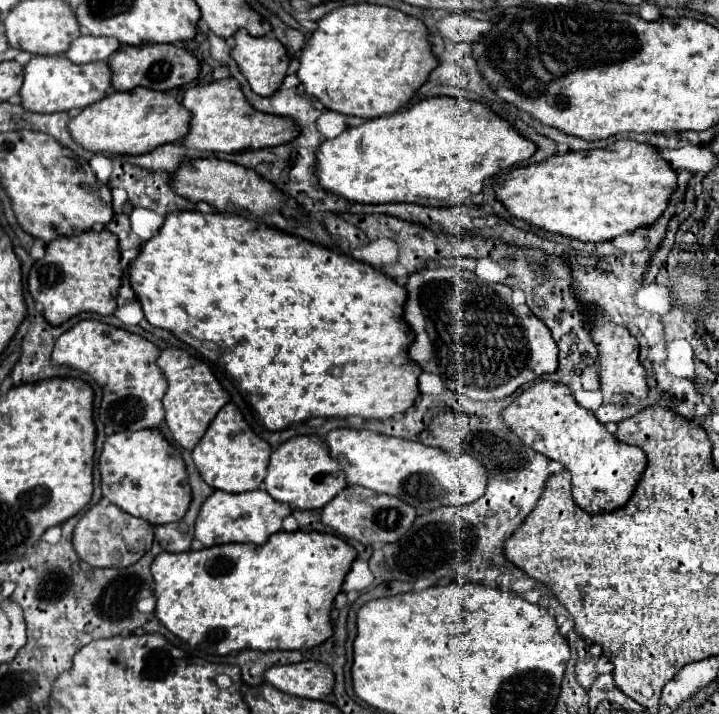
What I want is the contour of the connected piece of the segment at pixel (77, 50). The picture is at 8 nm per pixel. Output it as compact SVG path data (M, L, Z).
M80 36L72 42L66 56L76 64L88 64L96 60L108 60L112 52L116 52L120 42L116 38L96 38L96 36Z

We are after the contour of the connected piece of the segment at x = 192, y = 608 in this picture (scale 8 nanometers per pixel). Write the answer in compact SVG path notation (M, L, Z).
M278 532L266 544L218 544L180 554L162 552L152 564L156 616L178 638L208 654L252 650L314 648L332 634L330 610L358 552L340 536L328 532Z

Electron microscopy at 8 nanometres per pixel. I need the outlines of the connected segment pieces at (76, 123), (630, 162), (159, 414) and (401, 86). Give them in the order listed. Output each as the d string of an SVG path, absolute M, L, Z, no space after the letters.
M140 86L134 92L110 92L74 116L68 128L74 140L90 152L146 154L160 144L182 140L188 134L188 120L188 112L172 94Z
M618 140L612 146L600 150L554 154L538 164L530 164L524 168L516 168L508 174L500 174L494 182L496 198L514 216L540 228L546 228L550 232L558 232L582 242L604 242L624 232L634 232L638 228L654 224L664 214L674 190L676 172L660 156L658 148L634 140Z
M82 320L56 340L52 362L86 372L104 394L98 414L100 420L108 426L110 432L122 432L154 428L164 420L162 398L168 390L168 382L156 364L158 354L160 350L138 334L102 324L98 320Z
M350 4L326 14L318 22L318 28L312 32L298 58L300 68L296 74L306 94L318 98L328 110L358 118L378 118L400 110L414 98L414 92L438 66L438 60L432 54L432 44L428 42L428 28L424 22L396 8L376 4Z

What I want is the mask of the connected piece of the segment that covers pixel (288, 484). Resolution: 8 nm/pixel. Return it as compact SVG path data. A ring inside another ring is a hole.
M308 434L294 436L272 452L264 486L272 498L290 504L296 510L316 510L324 508L340 490L344 490L344 486L348 486L348 482L344 472L340 472L340 464L332 460L326 440Z

